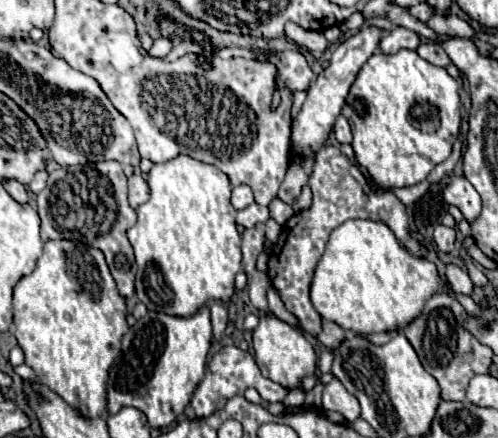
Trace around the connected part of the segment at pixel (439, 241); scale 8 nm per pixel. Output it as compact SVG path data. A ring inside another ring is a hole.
M438 224L434 228L434 242L436 242L438 250L452 252L454 250L454 242L456 242L456 230L454 228L448 228L444 224Z

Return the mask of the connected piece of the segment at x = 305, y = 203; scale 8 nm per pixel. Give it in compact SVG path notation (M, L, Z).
M305 186L299 198L292 205L295 212L309 208L312 204L312 192L309 186Z

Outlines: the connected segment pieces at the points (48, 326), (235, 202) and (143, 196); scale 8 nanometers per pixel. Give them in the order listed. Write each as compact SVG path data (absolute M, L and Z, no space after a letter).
M46 242L34 272L24 276L14 288L14 324L18 346L24 350L24 362L34 370L38 382L48 386L86 418L106 416L106 378L114 358L120 354L120 342L128 324L124 298L116 290L104 254L80 242Z
M244 184L232 188L232 198L230 198L230 202L232 202L232 206L234 206L236 210L242 210L242 208L250 206L250 204L254 202L252 190L250 190L248 186L244 186Z
M134 174L128 178L128 200L132 208L138 208L140 204L144 204L150 198L150 188L146 184L146 180L140 174Z

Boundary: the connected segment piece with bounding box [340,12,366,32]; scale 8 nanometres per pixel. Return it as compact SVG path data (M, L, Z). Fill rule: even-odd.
M354 12L354 14L352 14L352 16L350 16L350 18L348 18L348 20L346 20L342 26L340 26L340 30L342 30L342 32L358 30L358 28L364 24L364 20L366 20L366 18L364 18L360 12Z

